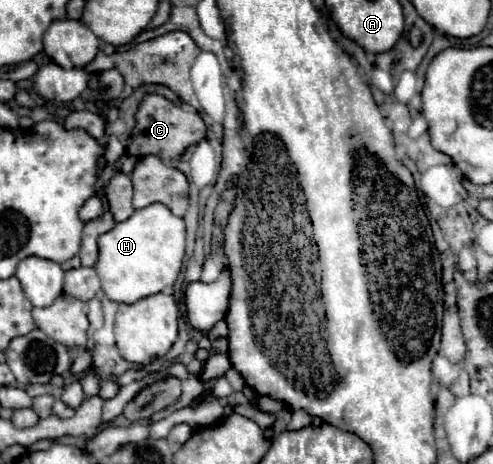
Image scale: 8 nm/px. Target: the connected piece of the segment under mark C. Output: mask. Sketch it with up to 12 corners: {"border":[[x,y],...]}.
{"border":[[164,96],[136,112],[128,154],[180,158],[206,124]]}

